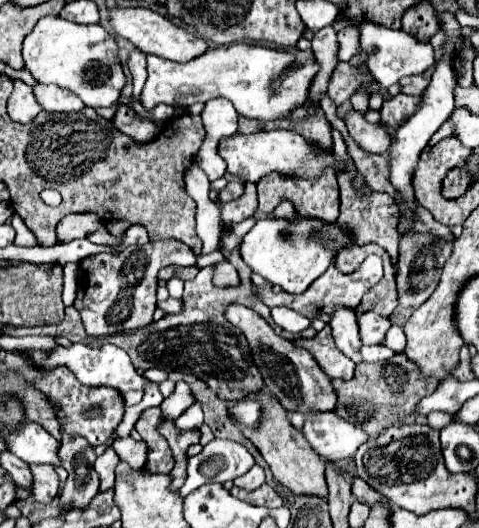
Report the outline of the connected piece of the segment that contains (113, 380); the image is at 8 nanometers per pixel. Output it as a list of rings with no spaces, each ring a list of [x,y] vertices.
[[[71,344],[69,348],[53,346],[51,350],[29,350],[29,354],[31,354],[31,360],[35,362],[35,366],[39,366],[43,370],[67,366],[77,376],[77,380],[85,386],[111,386],[119,392],[127,392],[127,390],[143,390],[145,384],[149,382],[147,378],[137,374],[137,370],[131,366],[127,352],[113,344],[103,344],[99,348],[91,348],[87,344]]]

